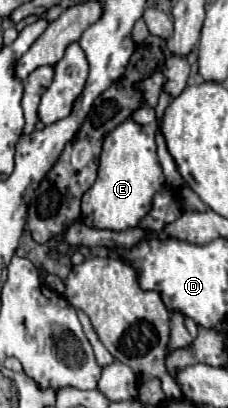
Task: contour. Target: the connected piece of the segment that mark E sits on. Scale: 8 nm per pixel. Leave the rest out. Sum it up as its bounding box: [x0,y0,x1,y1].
[81,119,165,231]

